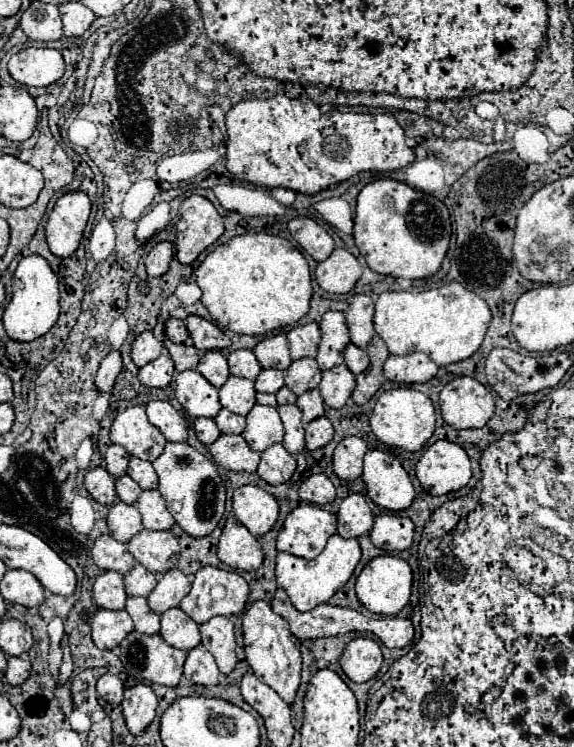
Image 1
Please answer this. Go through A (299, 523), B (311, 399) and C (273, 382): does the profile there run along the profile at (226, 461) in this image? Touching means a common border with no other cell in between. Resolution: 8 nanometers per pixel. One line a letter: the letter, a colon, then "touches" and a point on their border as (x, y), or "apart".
A: apart
B: apart
C: apart

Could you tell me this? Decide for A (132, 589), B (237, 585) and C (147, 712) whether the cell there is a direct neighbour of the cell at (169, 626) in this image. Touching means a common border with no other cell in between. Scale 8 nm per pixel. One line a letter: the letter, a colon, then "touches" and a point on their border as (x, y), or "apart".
A: apart
B: touches (188, 616)
C: apart

